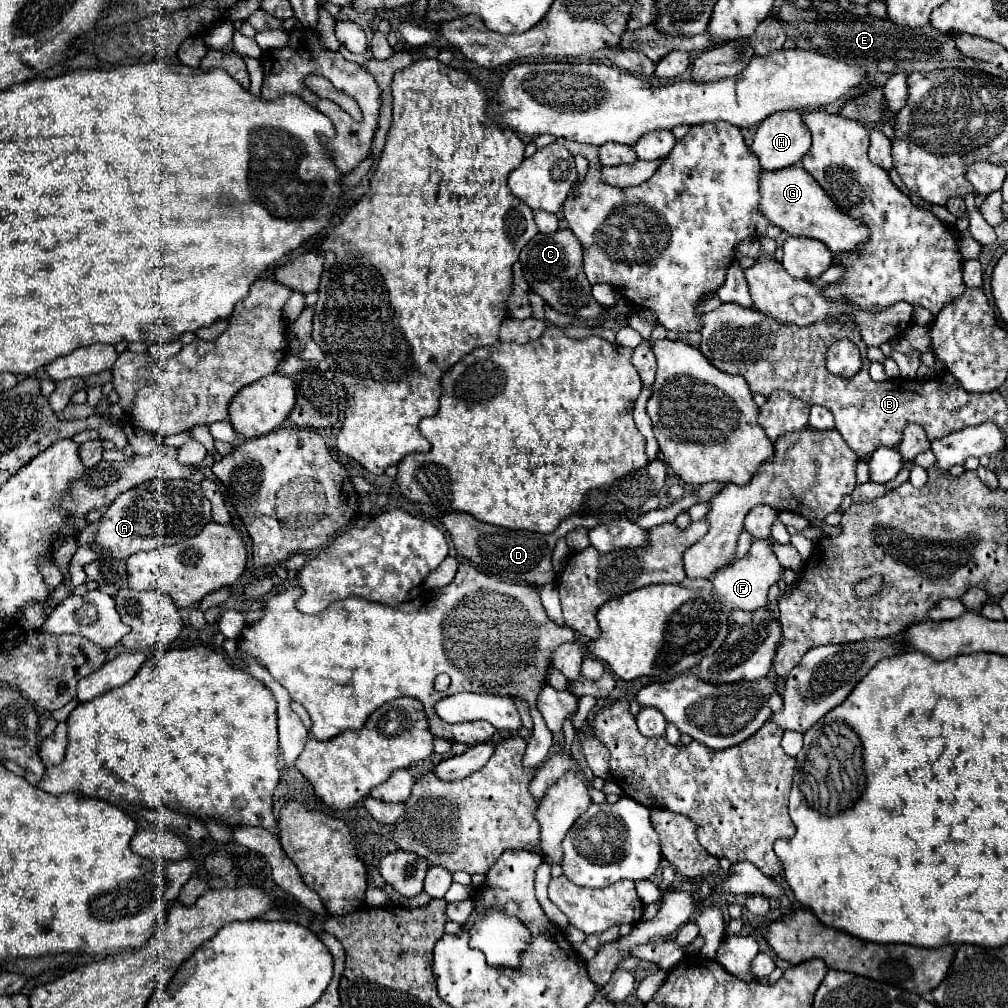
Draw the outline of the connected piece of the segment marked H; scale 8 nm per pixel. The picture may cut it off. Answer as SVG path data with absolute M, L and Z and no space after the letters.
M795 110L779 112L779 114L773 114L771 118L767 118L759 124L757 134L753 138L753 144L751 144L751 150L759 158L761 170L773 172L773 170L781 170L781 168L799 164L801 158L807 154L807 150L811 146L811 134L809 134L807 126L803 126L801 114L803 112L795 112Z

